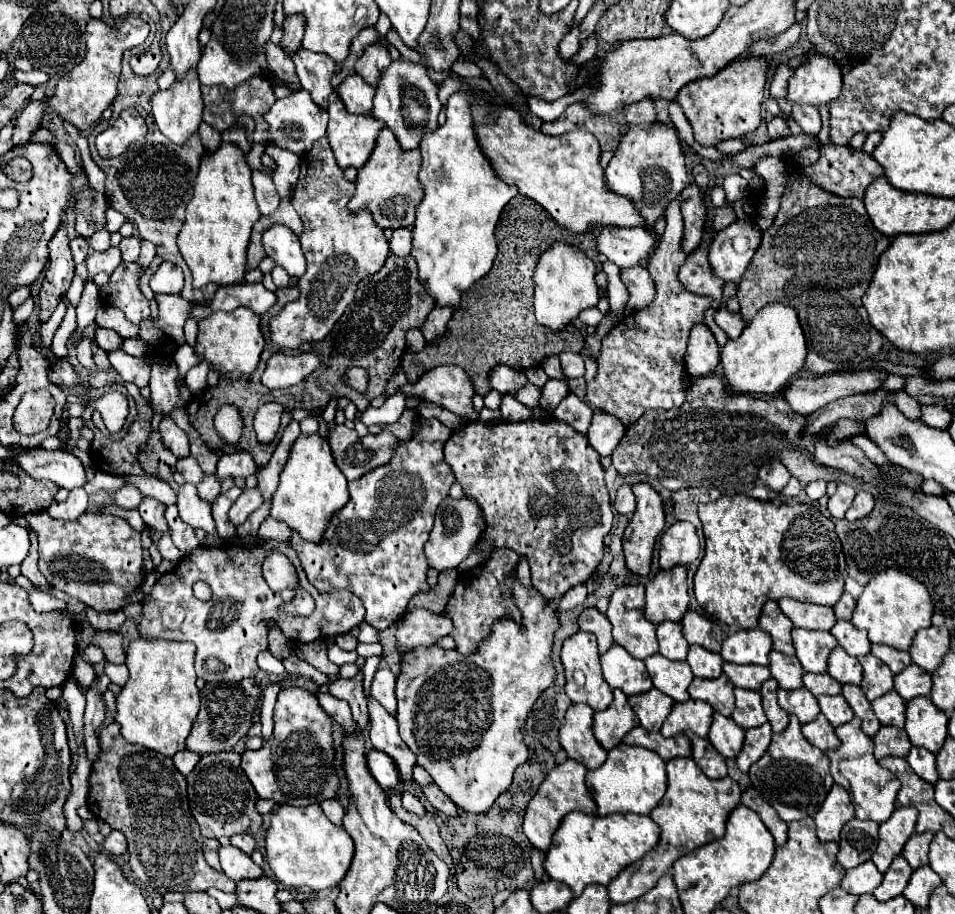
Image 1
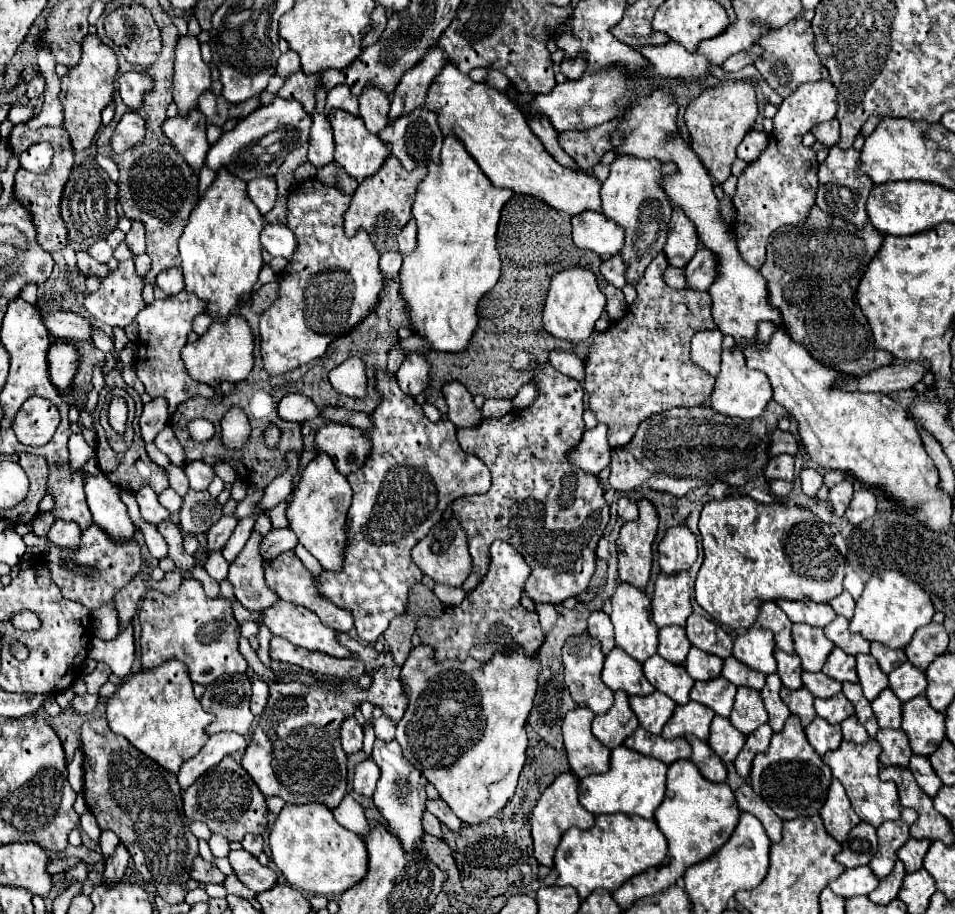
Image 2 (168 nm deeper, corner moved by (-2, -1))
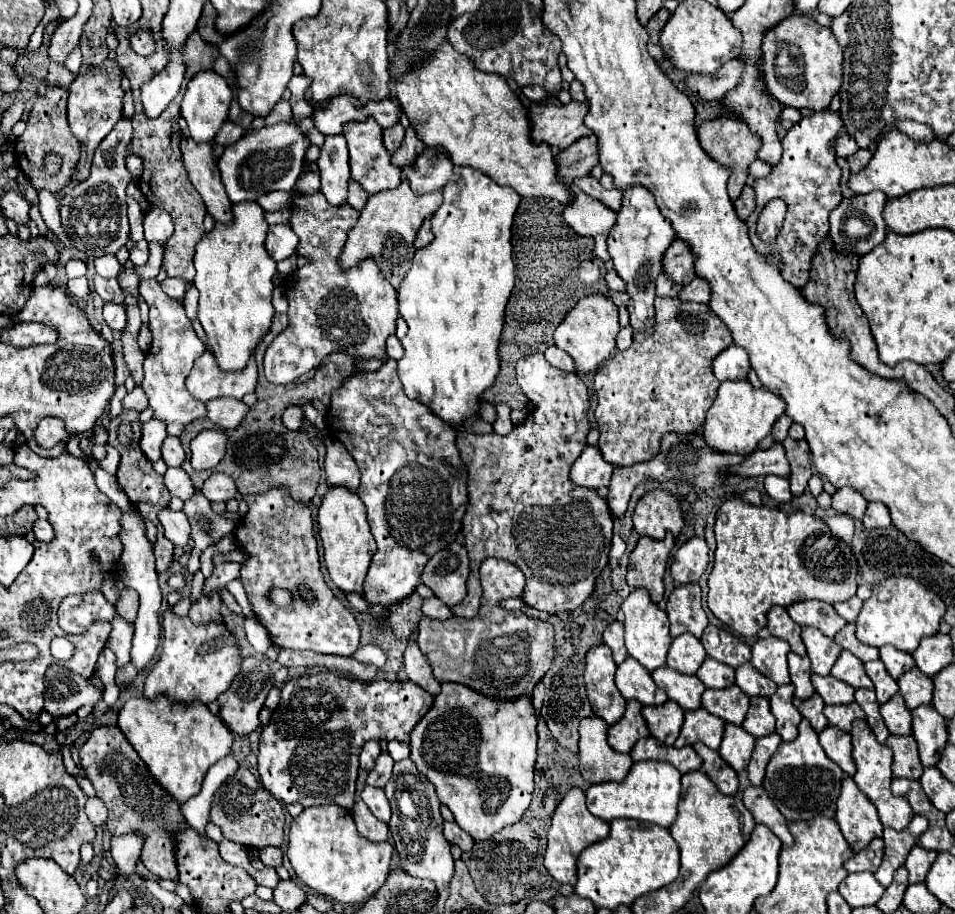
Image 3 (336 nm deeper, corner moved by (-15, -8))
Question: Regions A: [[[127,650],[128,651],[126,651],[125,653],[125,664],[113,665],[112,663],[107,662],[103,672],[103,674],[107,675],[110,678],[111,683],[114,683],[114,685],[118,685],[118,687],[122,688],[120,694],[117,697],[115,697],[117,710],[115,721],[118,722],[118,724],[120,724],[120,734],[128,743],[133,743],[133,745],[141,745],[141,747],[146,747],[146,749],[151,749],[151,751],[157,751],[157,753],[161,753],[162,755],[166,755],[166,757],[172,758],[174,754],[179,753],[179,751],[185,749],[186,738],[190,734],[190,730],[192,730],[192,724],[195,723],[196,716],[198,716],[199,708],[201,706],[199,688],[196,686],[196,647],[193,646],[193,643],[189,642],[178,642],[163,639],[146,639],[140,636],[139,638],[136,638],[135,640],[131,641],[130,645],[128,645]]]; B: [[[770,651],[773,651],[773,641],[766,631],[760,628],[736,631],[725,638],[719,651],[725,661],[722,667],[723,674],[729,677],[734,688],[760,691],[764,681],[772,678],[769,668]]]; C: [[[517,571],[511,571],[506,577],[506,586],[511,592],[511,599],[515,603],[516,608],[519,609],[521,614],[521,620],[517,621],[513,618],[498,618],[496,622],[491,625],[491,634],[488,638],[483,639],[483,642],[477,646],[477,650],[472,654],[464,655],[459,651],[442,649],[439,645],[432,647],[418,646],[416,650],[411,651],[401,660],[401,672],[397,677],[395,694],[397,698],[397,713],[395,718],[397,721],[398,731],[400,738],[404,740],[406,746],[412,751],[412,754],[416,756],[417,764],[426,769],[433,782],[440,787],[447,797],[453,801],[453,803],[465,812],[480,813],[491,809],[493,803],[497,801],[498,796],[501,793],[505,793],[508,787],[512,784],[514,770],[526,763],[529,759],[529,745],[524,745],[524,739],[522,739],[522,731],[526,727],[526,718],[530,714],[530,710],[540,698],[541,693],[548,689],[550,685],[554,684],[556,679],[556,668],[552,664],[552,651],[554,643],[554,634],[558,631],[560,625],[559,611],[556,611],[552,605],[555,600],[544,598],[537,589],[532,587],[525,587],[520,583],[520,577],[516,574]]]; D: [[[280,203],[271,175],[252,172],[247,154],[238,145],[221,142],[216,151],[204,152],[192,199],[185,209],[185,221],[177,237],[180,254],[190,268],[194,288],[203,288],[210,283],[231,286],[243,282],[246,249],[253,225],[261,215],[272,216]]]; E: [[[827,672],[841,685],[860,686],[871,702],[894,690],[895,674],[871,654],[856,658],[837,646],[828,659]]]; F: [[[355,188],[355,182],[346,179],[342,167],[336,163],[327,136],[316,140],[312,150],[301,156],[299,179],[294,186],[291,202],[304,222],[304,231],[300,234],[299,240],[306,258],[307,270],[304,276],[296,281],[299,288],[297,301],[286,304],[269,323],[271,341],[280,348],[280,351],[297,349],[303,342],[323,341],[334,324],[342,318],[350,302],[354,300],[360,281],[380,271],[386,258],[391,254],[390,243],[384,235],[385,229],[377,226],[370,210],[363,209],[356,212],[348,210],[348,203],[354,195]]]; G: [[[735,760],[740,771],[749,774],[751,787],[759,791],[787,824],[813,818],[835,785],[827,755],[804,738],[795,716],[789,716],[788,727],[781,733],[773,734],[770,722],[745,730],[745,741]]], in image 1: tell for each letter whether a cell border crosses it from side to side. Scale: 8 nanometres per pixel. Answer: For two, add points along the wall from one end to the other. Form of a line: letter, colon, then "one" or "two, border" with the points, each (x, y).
A: two, border (125, 663), (128, 677), (123, 687)
B: two, border (725, 662), (747, 664), (768, 666)
C: one
D: two, border (253, 172), (251, 183), (254, 189), (255, 202), (261, 214)
E: two, border (857, 657), (862, 668), (862, 678), (859, 685)
F: one
G: two, border (772, 733), (767, 748), (749, 767), (749, 773)

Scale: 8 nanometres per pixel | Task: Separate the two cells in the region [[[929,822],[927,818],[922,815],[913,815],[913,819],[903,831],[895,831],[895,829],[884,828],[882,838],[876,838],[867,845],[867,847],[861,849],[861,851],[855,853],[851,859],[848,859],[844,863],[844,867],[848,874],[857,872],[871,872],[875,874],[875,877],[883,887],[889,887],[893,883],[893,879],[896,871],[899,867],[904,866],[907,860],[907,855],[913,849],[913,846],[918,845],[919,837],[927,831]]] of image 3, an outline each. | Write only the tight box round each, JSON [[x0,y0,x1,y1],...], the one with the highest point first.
[[875,815,929,887],[844,838,885,874]]

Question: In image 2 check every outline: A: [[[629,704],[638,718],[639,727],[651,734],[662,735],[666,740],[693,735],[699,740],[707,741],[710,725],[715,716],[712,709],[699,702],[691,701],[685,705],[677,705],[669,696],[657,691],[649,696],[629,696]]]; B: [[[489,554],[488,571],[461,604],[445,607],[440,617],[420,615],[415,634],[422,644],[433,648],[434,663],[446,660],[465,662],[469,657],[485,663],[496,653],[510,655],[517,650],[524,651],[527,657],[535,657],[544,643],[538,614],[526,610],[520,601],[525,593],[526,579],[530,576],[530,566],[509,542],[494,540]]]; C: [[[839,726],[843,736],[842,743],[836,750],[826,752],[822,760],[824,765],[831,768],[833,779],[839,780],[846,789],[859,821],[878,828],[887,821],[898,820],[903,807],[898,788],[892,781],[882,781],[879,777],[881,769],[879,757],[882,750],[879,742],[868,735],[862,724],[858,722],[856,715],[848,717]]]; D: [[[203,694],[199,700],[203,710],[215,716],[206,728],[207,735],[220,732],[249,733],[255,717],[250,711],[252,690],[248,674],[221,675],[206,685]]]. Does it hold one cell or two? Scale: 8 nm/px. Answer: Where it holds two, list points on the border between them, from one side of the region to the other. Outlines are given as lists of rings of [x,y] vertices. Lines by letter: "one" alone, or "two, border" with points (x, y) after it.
A: two, border (676, 704), (670, 717), (662, 726), (661, 734)
B: one
C: one
D: one

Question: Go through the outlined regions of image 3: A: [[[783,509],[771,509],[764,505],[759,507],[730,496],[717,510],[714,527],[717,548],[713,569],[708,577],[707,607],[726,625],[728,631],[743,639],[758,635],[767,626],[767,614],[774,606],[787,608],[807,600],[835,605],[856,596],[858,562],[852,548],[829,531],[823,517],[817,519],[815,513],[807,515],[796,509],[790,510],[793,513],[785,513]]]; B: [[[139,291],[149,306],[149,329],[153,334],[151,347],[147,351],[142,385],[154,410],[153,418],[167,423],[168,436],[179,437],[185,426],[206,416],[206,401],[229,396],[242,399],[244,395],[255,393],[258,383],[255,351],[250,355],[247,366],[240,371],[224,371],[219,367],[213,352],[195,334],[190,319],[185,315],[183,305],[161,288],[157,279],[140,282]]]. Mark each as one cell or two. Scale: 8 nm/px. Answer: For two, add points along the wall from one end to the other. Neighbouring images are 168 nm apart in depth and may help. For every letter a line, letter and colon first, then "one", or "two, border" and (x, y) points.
A: one
B: two, border (206, 347), (193, 362), (193, 366), (185, 380), (186, 390), (193, 397), (205, 402)

